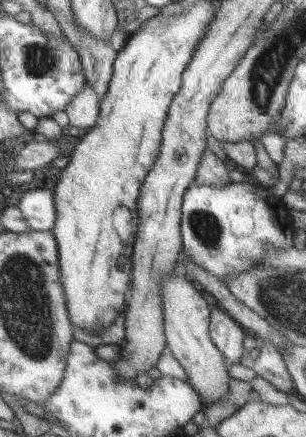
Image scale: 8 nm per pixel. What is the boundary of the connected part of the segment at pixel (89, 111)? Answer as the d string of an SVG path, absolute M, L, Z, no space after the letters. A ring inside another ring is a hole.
M88 84L82 88L82 94L76 94L64 108L64 114L70 118L70 126L78 128L80 132L86 132L96 124L98 112L100 100Z

